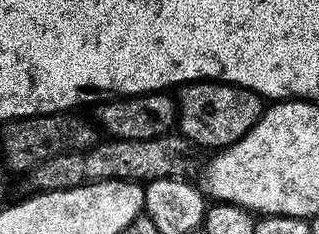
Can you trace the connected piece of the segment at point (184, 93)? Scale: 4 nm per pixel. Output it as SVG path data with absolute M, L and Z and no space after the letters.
M195 81L191 85L180 86L178 93L181 94L176 94L175 102L180 136L184 137L190 146L196 147L198 150L200 150L199 148L213 149L212 151L230 149L261 121L262 98L249 89L238 89L235 85L222 85L219 81Z

